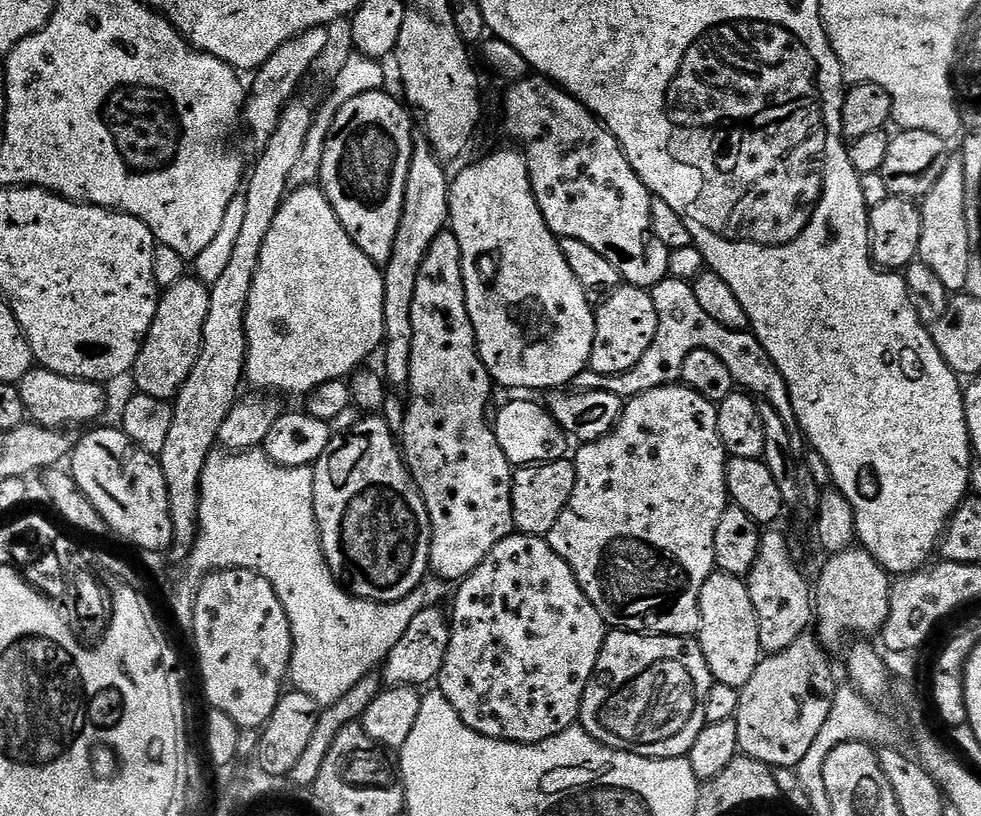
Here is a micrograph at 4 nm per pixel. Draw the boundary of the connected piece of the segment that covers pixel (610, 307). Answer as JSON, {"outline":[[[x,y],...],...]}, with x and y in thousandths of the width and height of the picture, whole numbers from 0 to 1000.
{"outline":[[[633,350],[626,360],[611,369],[606,404],[606,424],[599,440],[602,455],[615,461],[633,461],[650,449],[650,439],[663,429],[667,409],[671,409],[671,380],[667,380],[664,357]]]}

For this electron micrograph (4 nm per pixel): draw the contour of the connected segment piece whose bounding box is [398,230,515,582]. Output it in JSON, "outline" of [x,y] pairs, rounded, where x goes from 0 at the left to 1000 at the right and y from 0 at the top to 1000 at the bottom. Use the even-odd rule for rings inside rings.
{"outline":[[[459,282],[449,287],[436,308],[422,358],[419,393],[422,424],[418,429],[418,463],[414,480],[420,487],[414,490],[412,525],[406,531],[406,539],[413,569],[431,608],[436,638],[439,640],[437,697],[450,712],[468,713],[494,686],[512,659],[523,656],[525,651],[522,615],[524,574],[512,556],[512,547],[508,547],[498,511],[497,515],[493,511],[504,467],[485,426],[483,400],[473,369],[470,308],[465,289]]]}

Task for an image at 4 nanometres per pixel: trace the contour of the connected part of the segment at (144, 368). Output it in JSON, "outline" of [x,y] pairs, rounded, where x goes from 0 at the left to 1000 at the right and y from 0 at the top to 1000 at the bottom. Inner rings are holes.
{"outline":[[[189,341],[166,354],[157,395],[133,457],[134,464],[139,464],[138,479],[142,484],[174,491],[183,482],[190,463],[194,463],[194,453],[198,453],[198,444],[202,444],[210,385],[214,385],[213,349],[199,341]]]}

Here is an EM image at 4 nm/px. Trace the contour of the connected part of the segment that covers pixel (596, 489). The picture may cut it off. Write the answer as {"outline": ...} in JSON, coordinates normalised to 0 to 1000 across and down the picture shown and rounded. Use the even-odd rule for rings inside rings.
{"outline":[[[696,469],[680,471],[667,478],[659,478],[654,483],[643,487],[637,494],[636,505],[622,532],[610,537],[600,544],[588,548],[585,567],[587,571],[587,594],[585,605],[581,605],[581,615],[577,625],[565,640],[565,650],[558,654],[559,668],[573,683],[587,705],[587,712],[593,718],[597,733],[614,752],[617,766],[624,772],[638,775],[655,775],[675,779],[708,781],[714,772],[714,724],[718,714],[726,707],[730,696],[728,684],[728,654],[732,654],[732,640],[736,640],[736,630],[744,620],[742,605],[742,565],[738,553],[738,543],[732,532],[731,496],[725,495],[716,483],[705,475],[698,475]]]}

